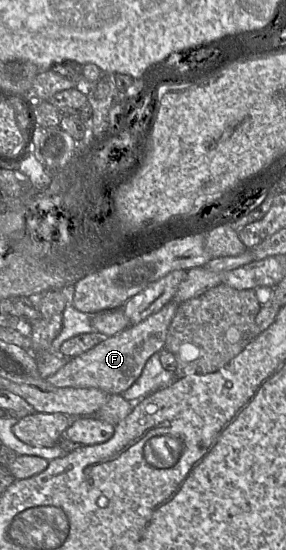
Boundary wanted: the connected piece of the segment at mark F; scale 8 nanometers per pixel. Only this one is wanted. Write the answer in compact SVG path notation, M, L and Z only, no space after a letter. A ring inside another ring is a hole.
M171 300L140 323L103 338L89 351L69 358L62 368L46 380L58 388L97 388L108 395L122 395L140 377L147 360L164 348L168 327L178 305Z

